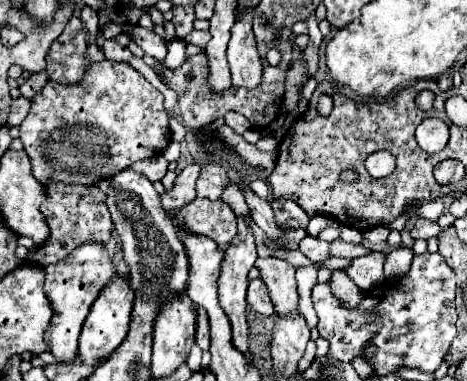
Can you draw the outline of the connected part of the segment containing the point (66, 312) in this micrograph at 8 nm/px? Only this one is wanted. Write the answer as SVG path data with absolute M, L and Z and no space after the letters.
M88 242L80 244L80 248L74 248L70 256L60 260L60 264L50 264L44 270L46 270L44 292L54 308L50 326L44 332L44 340L50 346L50 352L56 356L56 360L60 360L62 364L72 364L78 352L78 336L90 312L90 306L100 294L100 290L112 280L112 276L116 276L116 268L112 266L112 260L102 244Z

